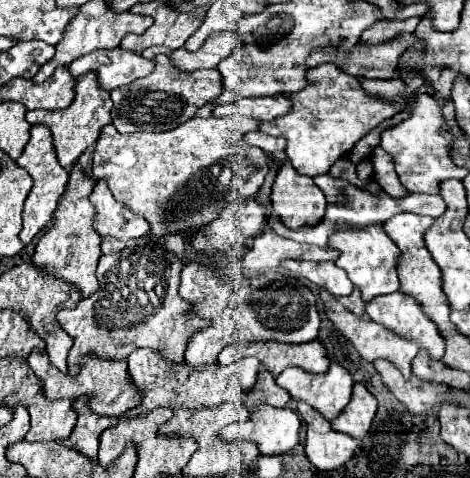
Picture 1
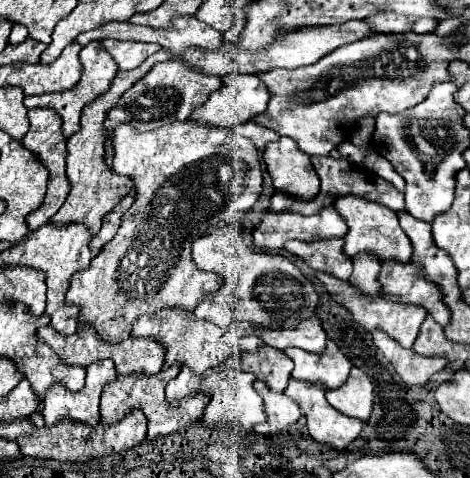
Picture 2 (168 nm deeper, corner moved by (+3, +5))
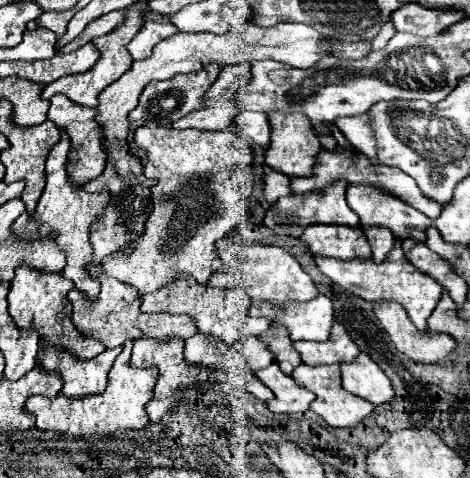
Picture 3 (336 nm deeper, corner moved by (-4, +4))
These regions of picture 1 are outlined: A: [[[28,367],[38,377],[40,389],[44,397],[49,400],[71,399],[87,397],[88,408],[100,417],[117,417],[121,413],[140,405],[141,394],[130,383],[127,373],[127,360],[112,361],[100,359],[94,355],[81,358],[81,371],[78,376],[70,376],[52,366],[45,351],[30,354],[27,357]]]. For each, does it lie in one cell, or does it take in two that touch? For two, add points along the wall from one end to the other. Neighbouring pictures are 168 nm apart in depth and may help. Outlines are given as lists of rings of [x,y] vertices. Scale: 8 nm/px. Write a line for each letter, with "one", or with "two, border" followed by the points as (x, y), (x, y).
A: one

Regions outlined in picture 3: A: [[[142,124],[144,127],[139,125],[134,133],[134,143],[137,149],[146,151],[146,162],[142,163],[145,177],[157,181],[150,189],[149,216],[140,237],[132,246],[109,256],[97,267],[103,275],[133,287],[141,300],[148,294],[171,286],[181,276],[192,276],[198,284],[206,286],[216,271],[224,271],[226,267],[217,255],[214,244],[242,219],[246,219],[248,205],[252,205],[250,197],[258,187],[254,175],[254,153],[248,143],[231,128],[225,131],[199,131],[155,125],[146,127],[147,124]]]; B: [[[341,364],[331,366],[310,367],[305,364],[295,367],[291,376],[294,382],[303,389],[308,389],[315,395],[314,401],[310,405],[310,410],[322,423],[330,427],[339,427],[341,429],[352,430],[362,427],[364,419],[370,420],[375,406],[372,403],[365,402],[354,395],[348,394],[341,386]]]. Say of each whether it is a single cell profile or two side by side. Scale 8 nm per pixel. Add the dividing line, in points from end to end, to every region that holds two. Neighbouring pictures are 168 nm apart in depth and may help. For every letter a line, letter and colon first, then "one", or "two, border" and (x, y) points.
A: one
B: one

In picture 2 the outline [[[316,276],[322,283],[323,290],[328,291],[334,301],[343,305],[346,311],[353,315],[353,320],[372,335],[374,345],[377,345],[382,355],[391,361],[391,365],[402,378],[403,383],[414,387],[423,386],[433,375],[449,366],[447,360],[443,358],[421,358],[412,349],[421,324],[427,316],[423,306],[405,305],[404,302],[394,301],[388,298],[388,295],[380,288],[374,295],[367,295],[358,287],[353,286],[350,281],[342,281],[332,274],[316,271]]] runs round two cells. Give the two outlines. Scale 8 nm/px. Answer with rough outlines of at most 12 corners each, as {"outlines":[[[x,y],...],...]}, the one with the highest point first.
{"outlines":[[[316,271],[323,290],[362,329],[383,330],[412,349],[423,306],[367,295],[350,281]],[[383,330],[370,335],[406,385],[423,386],[449,366],[421,358]]]}

